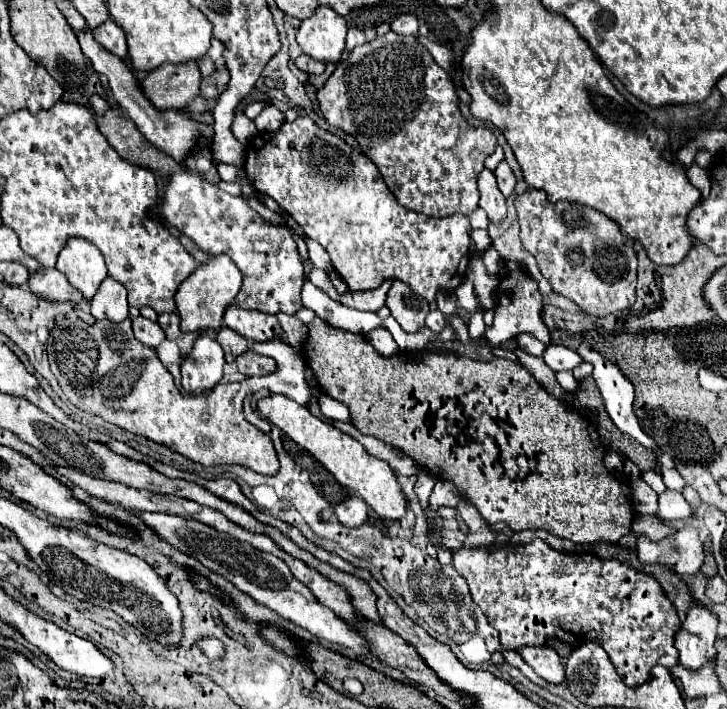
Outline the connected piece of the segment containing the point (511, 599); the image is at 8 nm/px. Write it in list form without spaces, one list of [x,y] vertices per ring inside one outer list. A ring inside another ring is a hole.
[[[533,540],[525,546],[487,546],[487,548],[455,548],[448,549],[453,557],[455,570],[467,580],[471,588],[473,600],[487,614],[491,626],[495,626],[501,634],[503,648],[519,650],[525,644],[545,644],[547,638],[561,638],[571,648],[581,646],[583,642],[597,642],[609,654],[613,666],[621,674],[621,678],[639,686],[649,678],[649,672],[655,664],[663,664],[671,668],[679,652],[673,646],[675,626],[679,626],[679,616],[667,596],[663,594],[659,582],[655,578],[629,568],[617,560],[603,560],[593,554],[593,560],[583,552],[557,552],[543,540]],[[527,552],[535,552],[527,562]]]

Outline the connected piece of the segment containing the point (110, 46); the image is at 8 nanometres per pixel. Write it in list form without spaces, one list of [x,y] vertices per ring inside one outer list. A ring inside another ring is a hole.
[[[109,18],[107,22],[99,24],[97,28],[91,30],[93,32],[93,38],[105,46],[111,54],[119,56],[119,58],[125,58],[127,56],[127,46],[125,46],[125,32],[123,28],[113,20]]]

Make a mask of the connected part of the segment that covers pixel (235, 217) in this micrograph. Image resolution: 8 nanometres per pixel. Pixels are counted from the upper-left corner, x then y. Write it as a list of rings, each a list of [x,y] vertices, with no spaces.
[[[191,172],[173,174],[169,184],[165,186],[165,196],[157,206],[157,214],[163,216],[167,220],[167,224],[177,226],[181,230],[181,234],[193,238],[193,242],[207,254],[227,254],[237,264],[237,268],[243,274],[243,286],[236,296],[237,304],[241,308],[259,310],[259,312],[267,312],[267,314],[277,314],[277,312],[295,314],[303,306],[303,302],[301,302],[303,262],[297,252],[295,240],[287,232],[287,228],[271,224],[271,222],[263,220],[257,212],[253,212],[241,196],[231,196]]]

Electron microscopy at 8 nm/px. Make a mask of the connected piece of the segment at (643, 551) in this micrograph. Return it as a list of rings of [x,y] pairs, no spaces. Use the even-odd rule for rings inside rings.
[[[685,526],[661,542],[639,538],[637,558],[643,564],[669,566],[671,570],[679,570],[679,574],[695,574],[703,564],[703,544],[697,530]]]

